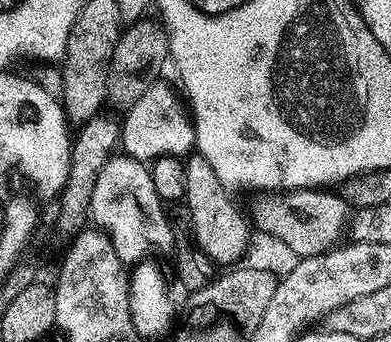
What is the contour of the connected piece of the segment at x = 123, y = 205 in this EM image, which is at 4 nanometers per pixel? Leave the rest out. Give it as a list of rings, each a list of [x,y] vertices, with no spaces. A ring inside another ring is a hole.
[[[125,152],[115,153],[100,168],[100,176],[96,176],[96,189],[92,191],[92,204],[90,205],[90,222],[97,229],[105,233],[112,242],[116,254],[124,264],[137,264],[147,257],[153,246],[174,245],[174,232],[171,219],[166,219],[167,207],[162,198],[156,196],[156,188],[152,184],[149,165],[145,161],[139,161],[130,157]]]

